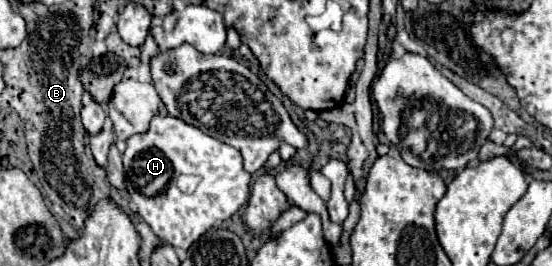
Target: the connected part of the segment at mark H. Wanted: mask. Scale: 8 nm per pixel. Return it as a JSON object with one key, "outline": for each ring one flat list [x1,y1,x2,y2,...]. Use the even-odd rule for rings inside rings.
{"outline":[[167,112,157,114,151,120,151,126,147,132,133,134,127,140,127,150,123,152,123,164,125,164,127,192,131,196,131,204,137,206,137,214,151,226,151,230,163,242,169,242,175,248,187,250,215,222,227,220,229,216,237,214,249,200,251,174,245,172,245,168,243,168,241,152,205,132,201,132,199,128,193,128,191,124,185,124,183,120,169,116],[179,174,197,174,203,178,203,182,199,182,199,186,193,194,183,194,177,188]]}

